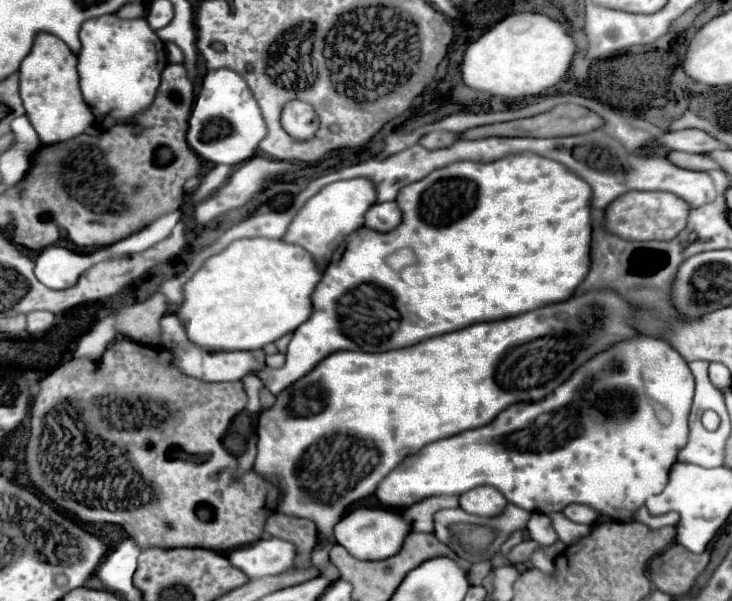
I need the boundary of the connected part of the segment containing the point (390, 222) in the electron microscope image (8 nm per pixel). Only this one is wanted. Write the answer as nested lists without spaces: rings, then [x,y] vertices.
[[[397,194],[394,201],[377,202],[373,204],[367,214],[365,214],[365,228],[377,230],[377,232],[389,232],[391,228],[395,228],[401,222],[401,210],[397,208]]]

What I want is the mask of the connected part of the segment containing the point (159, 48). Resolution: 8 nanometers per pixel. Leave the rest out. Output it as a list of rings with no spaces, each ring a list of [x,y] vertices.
[[[115,14],[91,18],[81,24],[79,40],[83,46],[79,52],[79,76],[81,76],[81,86],[83,86],[83,98],[91,106],[99,126],[105,118],[115,118],[115,124],[119,120],[127,120],[153,102],[155,92],[159,88],[159,76],[163,68],[167,66],[167,54],[165,54],[163,42],[149,28],[145,18],[121,20]]]

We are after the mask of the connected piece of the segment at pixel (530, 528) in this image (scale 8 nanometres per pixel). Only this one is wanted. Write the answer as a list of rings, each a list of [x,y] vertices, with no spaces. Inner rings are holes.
[[[533,514],[533,518],[527,524],[527,532],[529,532],[531,540],[543,544],[541,548],[545,548],[557,540],[557,534],[553,532],[551,524],[545,520],[545,514]]]

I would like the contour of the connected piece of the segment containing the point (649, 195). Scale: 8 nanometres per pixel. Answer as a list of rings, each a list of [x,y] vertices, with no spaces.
[[[625,192],[607,208],[607,232],[615,232],[623,240],[671,240],[687,224],[689,206],[671,192]]]

